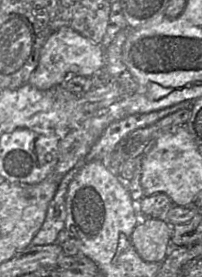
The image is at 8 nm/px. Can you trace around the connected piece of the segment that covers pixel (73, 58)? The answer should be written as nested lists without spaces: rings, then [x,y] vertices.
[[[61,27],[51,34],[40,51],[39,64],[28,83],[41,90],[63,85],[73,76],[91,77],[105,66],[105,50],[70,27]]]

